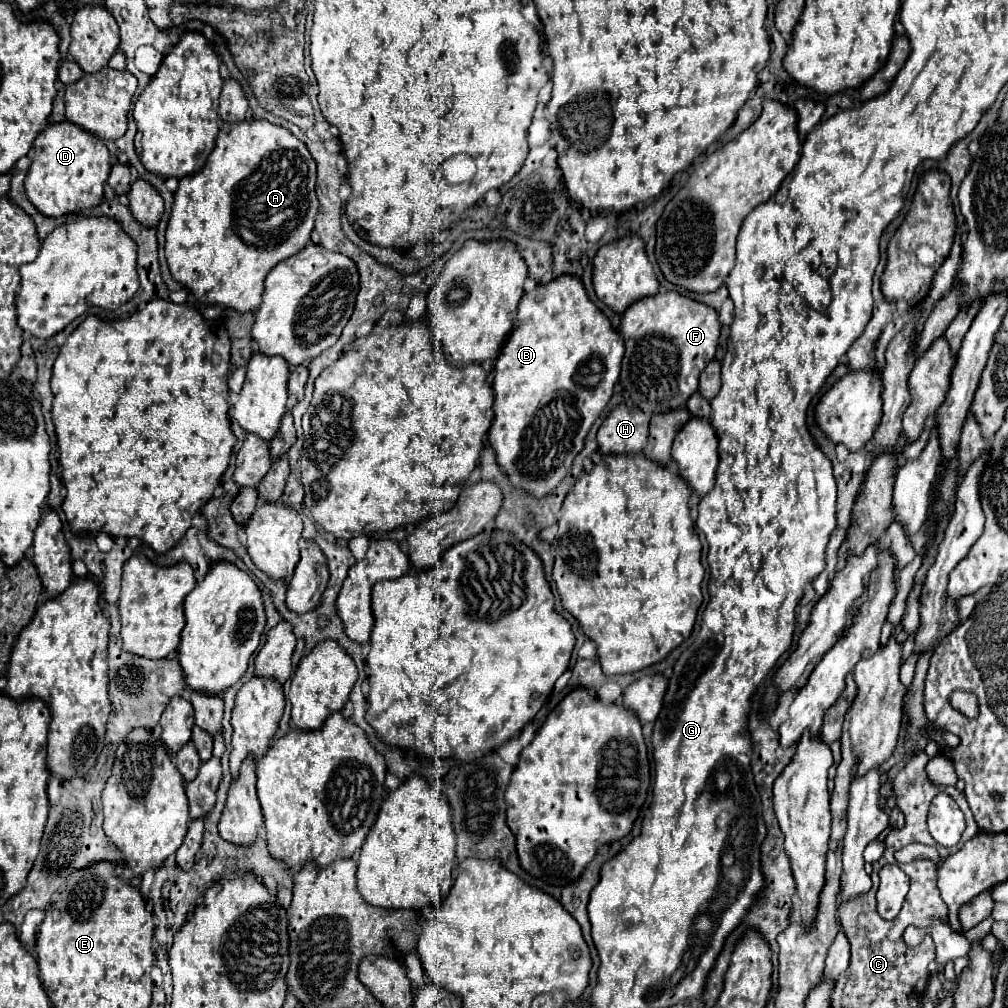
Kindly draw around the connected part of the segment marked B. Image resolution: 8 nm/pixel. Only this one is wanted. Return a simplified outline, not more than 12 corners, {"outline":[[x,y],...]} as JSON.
{"outline":[[576,275],[536,285],[492,373],[488,439],[548,495],[624,339]]}

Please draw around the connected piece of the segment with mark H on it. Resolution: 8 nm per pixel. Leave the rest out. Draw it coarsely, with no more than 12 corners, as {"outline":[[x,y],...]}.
{"outline":[[620,403],[598,429],[602,453],[640,453],[650,417]]}

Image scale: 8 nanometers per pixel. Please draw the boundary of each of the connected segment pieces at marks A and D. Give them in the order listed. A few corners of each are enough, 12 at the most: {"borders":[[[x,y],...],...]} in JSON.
{"borders":[[[224,123],[182,177],[166,261],[204,305],[254,311],[310,243],[304,141]],[[50,121],[24,189],[42,215],[98,205],[112,155]]]}

